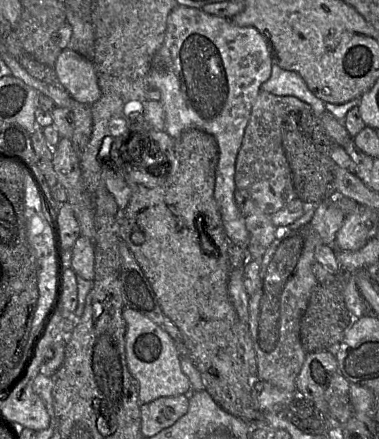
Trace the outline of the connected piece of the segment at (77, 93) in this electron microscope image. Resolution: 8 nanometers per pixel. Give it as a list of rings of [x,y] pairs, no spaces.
[[[65,49],[56,60],[58,84],[77,102],[92,106],[101,98],[95,66],[80,54]]]

